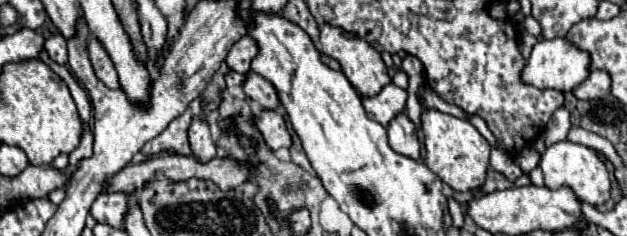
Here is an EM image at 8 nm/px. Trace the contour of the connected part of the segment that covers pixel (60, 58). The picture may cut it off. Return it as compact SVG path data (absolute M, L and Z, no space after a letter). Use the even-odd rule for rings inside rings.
M60 32L54 34L54 36L50 36L50 38L46 38L44 48L48 50L48 54L50 54L50 58L52 58L54 62L58 62L58 64L66 64L66 60L68 60L66 38L64 38Z

